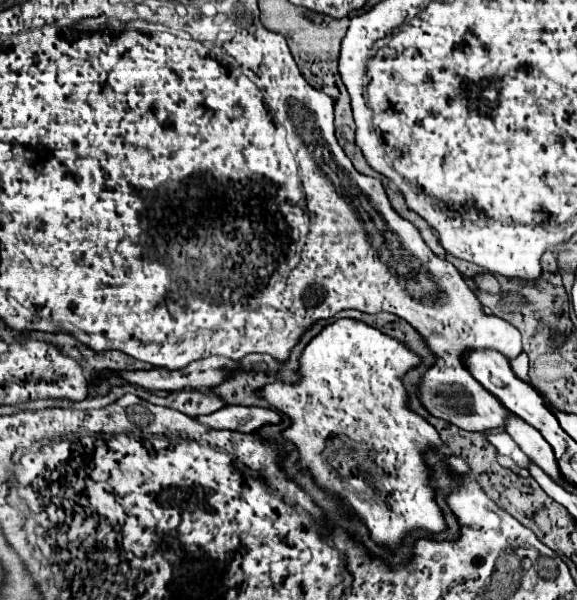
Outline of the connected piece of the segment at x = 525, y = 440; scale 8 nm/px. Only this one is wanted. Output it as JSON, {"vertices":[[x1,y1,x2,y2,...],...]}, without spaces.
{"vertices":[[513,415,505,419,503,429,511,435,511,439,521,447,521,451,531,461,535,461,545,473,549,473,551,479,555,479,557,483,561,481,561,477,557,477,557,463,553,451,549,449,549,443,541,437,541,433,537,433,537,429,533,429,531,425]]}

